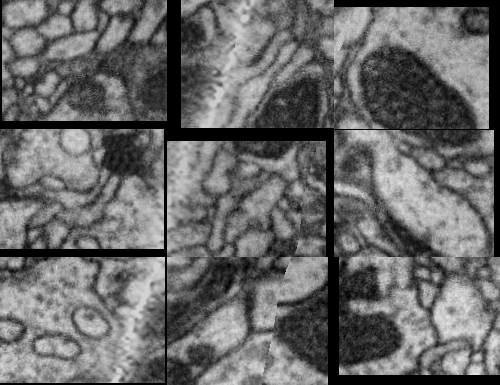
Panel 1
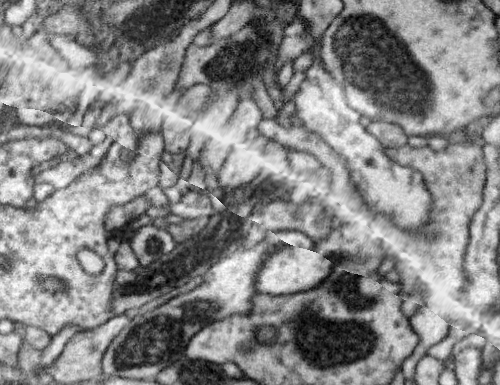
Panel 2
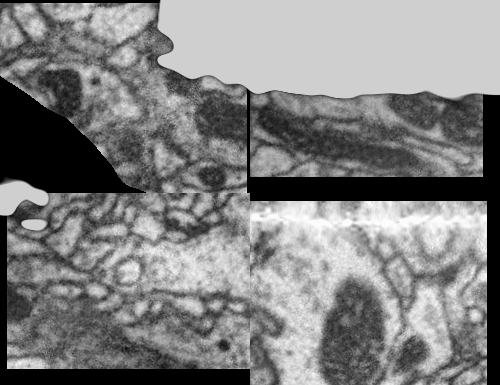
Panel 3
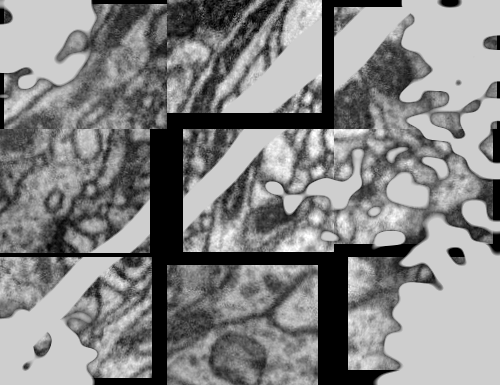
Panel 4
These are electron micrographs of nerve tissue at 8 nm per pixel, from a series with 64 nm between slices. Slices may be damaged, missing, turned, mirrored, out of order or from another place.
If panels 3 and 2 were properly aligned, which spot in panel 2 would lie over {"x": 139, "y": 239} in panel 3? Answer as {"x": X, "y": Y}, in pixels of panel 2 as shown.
{"x": 145, "y": 185}

